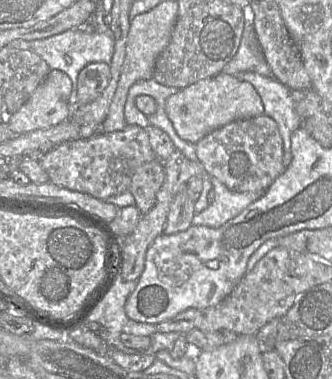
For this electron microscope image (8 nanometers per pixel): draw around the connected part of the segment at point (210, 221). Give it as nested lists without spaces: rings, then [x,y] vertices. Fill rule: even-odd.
[[[211,177],[211,183],[215,198],[206,209],[193,216],[192,225],[218,228],[236,217],[264,194],[264,192],[231,191],[215,177]]]

